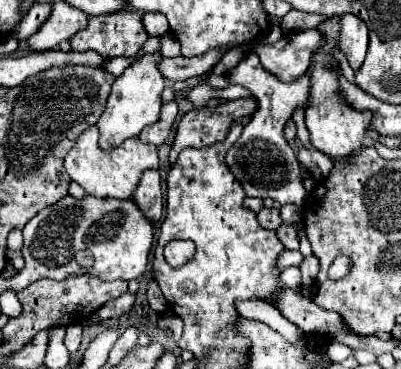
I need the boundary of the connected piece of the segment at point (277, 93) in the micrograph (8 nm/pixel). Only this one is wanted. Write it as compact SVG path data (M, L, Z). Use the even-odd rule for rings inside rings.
M251 53L231 71L231 83L239 83L247 87L251 93L255 93L259 101L259 109L251 117L251 121L245 125L241 137L227 151L225 155L227 167L243 185L249 197L263 197L263 199L271 197L281 205L287 205L287 203L295 203L299 207L305 205L307 191L303 187L301 163L297 161L293 147L285 141L283 127L297 109L307 109L311 99L311 77L305 75L291 83L283 83L273 73L263 69L255 53Z

